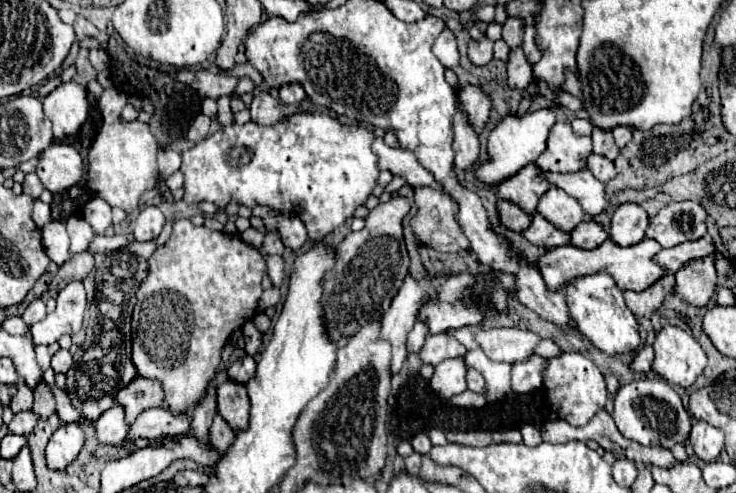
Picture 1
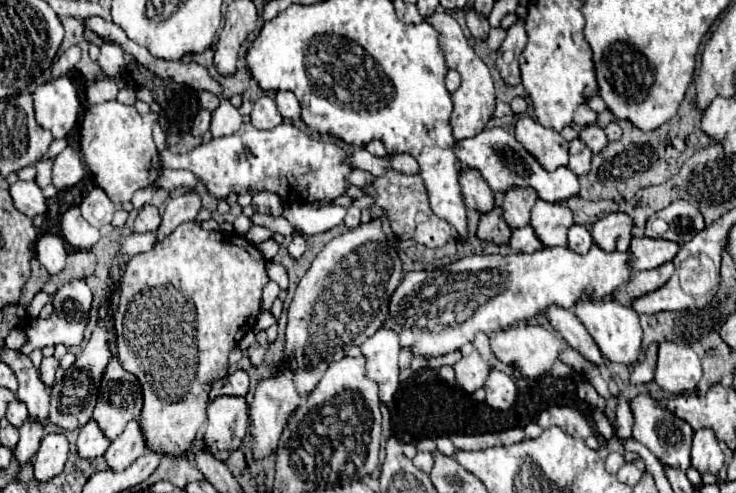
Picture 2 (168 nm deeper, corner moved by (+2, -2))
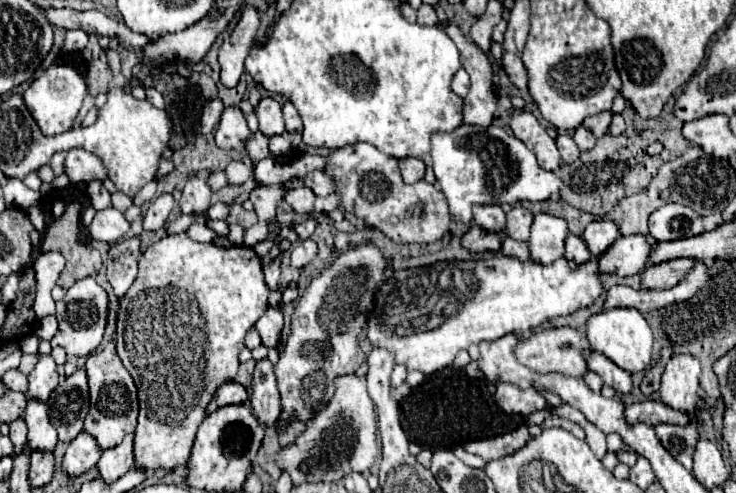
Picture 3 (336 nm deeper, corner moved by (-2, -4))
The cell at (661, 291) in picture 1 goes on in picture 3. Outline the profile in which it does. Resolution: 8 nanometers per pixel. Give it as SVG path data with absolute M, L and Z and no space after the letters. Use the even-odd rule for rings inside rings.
M672 259L646 267L646 271L642 271L642 285L646 289L670 289L678 285L692 271L694 265L696 259Z

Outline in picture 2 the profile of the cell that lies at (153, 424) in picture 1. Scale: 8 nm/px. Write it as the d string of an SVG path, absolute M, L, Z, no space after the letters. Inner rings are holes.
M134 419L126 425L124 433L110 443L104 457L112 471L122 471L130 463L134 463L144 451L146 451L146 437L142 433L140 421Z

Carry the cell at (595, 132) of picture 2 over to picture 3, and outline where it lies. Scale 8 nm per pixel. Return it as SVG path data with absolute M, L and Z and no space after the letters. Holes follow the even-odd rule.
M578 127L576 133L572 135L572 139L574 139L574 143L578 145L580 151L590 151L594 147L594 143L596 143L596 137L584 127Z

